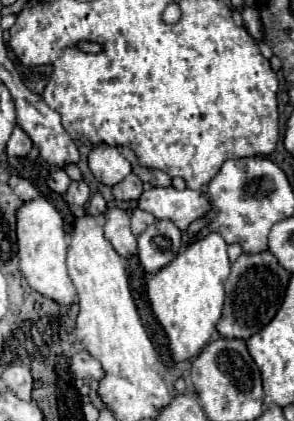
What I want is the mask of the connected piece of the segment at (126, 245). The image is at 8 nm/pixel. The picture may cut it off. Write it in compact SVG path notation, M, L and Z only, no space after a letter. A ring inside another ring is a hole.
M109 208L107 222L103 226L107 240L113 244L113 248L123 258L131 258L137 254L137 238L131 232L131 220L125 210L121 208Z

